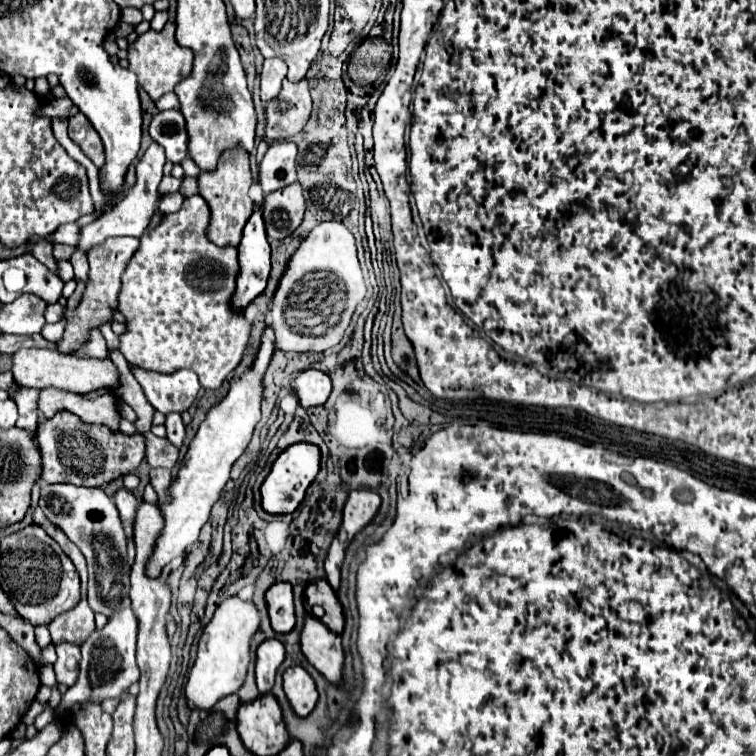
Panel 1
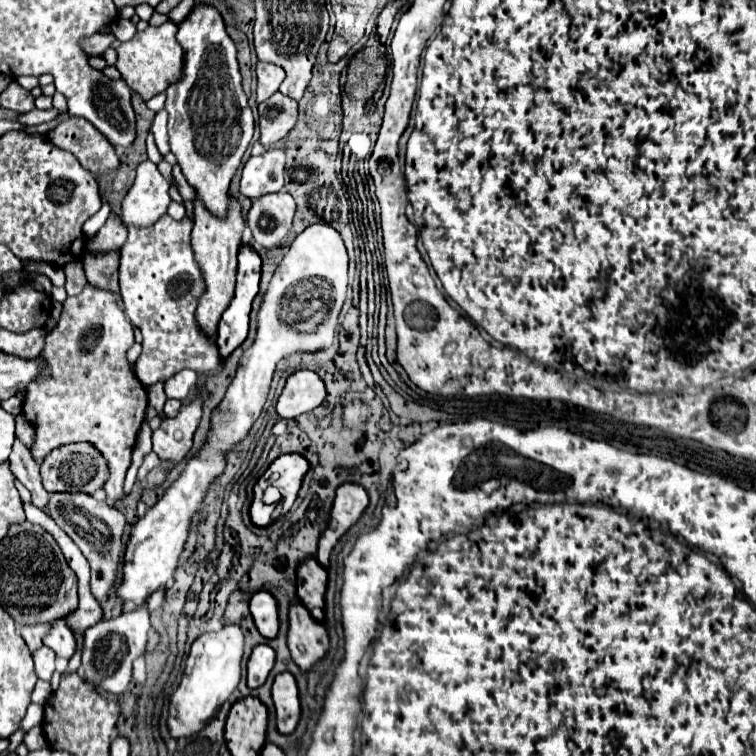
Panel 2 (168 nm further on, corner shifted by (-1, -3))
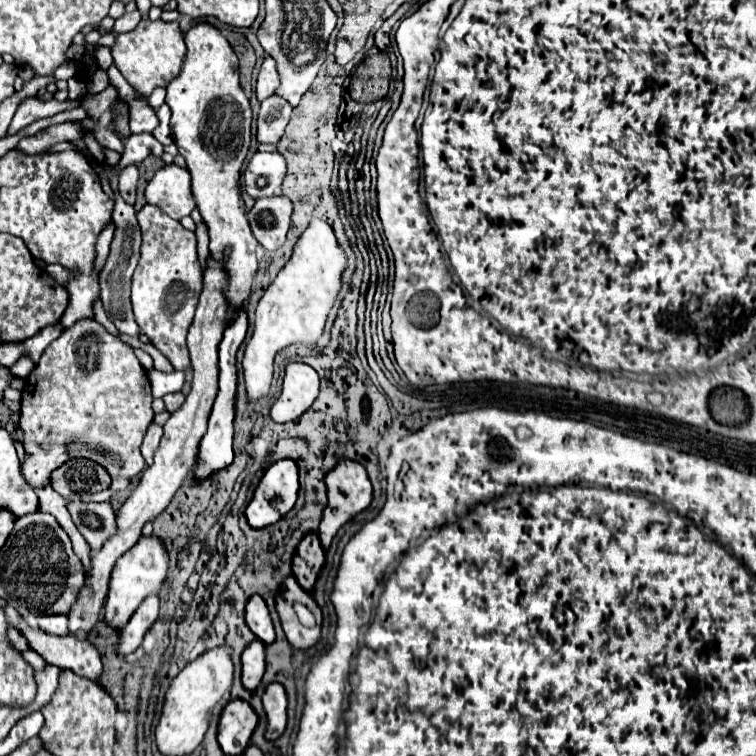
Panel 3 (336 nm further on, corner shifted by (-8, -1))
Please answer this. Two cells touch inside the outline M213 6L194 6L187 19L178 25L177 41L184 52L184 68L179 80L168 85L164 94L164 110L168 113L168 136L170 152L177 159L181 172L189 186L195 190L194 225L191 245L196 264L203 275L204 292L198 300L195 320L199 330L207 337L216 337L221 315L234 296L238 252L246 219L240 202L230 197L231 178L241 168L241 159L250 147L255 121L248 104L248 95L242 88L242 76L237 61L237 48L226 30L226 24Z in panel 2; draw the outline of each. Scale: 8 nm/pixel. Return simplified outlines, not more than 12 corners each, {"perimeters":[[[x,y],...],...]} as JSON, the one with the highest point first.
{"perimeters":[[[213,6],[178,25],[170,152],[226,218],[255,121]],[[195,201],[191,245],[204,292],[195,320],[216,337],[234,296],[246,219],[226,218]]]}

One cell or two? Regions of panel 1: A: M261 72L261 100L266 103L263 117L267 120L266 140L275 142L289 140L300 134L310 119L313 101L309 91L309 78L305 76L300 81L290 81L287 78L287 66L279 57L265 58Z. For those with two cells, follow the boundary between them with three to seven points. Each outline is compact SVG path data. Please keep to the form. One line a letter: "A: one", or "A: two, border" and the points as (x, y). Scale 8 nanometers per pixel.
A: two, border (286, 77), (282, 81), (277, 95), (266, 103)

